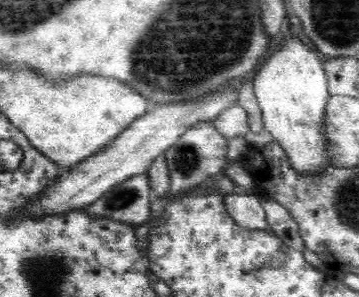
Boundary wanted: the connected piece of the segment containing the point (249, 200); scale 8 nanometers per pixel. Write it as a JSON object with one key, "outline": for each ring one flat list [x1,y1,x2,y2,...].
{"outline":[[248,192,246,195,229,195,225,206,237,224,252,230,268,230,268,220,261,200]]}

